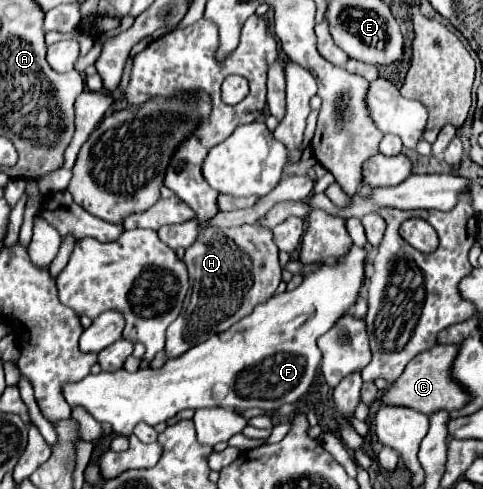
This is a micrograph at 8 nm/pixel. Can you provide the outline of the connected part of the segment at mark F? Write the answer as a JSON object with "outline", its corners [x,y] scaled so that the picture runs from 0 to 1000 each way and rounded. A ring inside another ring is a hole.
{"outline":[[[735,499],[725,515],[700,528],[692,540],[675,540],[663,552],[629,564],[629,577],[613,593],[592,593],[584,601],[567,601],[555,618],[534,622],[522,646],[501,650],[464,683],[447,683],[427,699],[393,712],[373,732],[348,732],[335,753],[290,753],[282,761],[261,761],[255,753],[240,761],[207,761],[184,765],[166,781],[141,781],[128,789],[128,806],[137,822],[153,830],[170,830],[190,847],[195,859],[211,867],[228,867],[232,888],[269,892],[286,863],[302,863],[323,871],[327,863],[344,863],[360,847],[381,834],[427,834],[427,830],[460,830],[460,834],[547,834],[567,838],[584,826],[609,826],[625,814],[663,748],[663,716],[654,695],[675,683],[696,650],[708,638],[725,634],[741,609],[754,569],[754,528],[758,515]]]}

